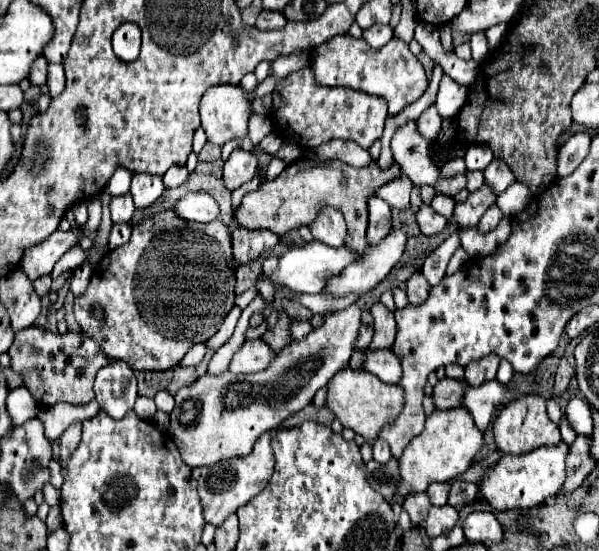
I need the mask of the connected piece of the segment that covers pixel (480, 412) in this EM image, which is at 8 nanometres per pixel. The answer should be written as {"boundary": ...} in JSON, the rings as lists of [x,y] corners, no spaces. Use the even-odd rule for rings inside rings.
{"boundary":[[[499,380],[485,382],[477,388],[465,390],[463,408],[467,408],[479,426],[479,430],[485,430],[489,426],[489,418],[503,406],[503,398],[511,394],[507,384],[501,384]]]}

